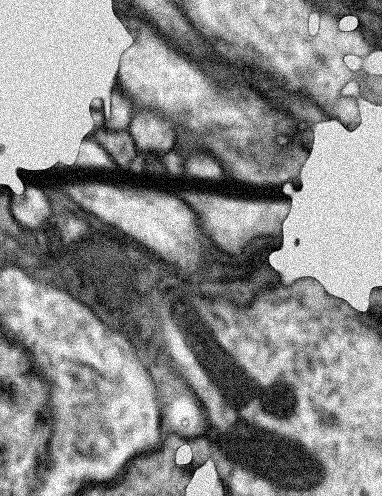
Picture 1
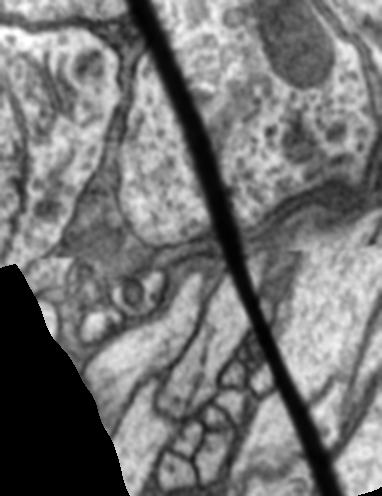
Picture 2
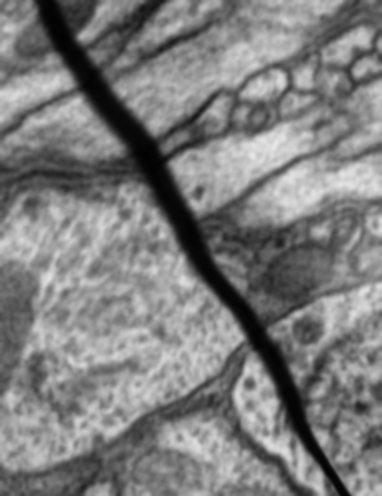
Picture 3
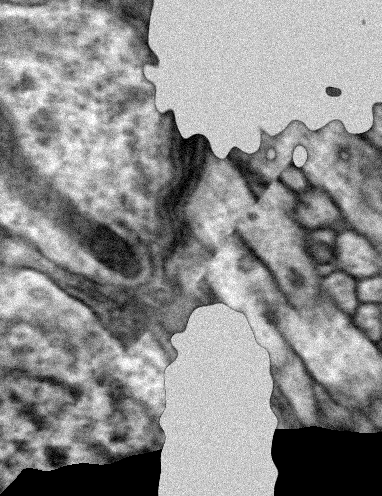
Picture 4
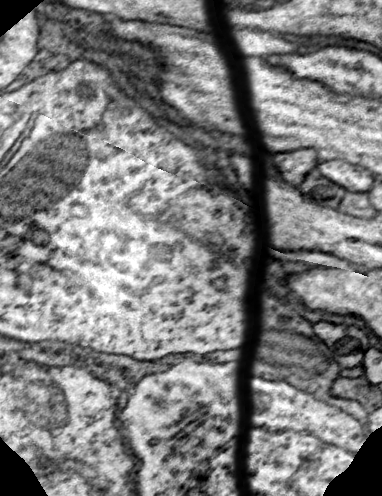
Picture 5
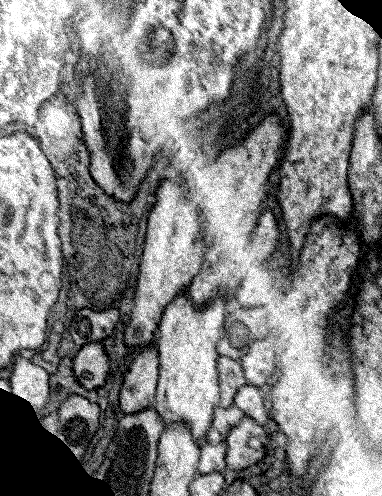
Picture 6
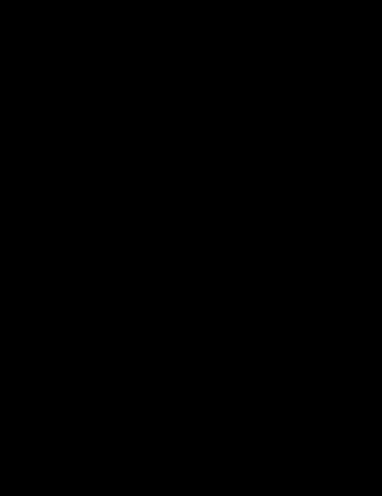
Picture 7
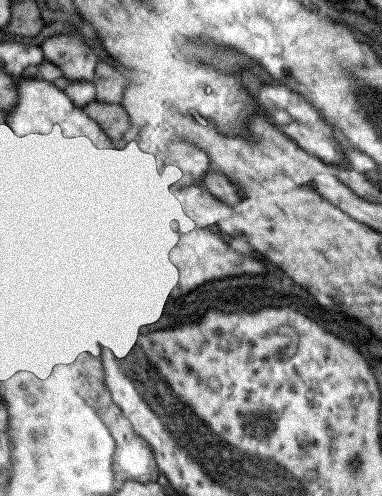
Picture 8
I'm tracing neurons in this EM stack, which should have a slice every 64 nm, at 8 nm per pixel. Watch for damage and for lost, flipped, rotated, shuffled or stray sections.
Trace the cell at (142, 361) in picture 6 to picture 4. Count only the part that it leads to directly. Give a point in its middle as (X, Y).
(295, 385)

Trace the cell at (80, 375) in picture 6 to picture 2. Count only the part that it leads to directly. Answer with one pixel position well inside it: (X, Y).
(95, 324)

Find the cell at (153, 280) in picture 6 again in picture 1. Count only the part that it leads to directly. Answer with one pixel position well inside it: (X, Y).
(164, 225)

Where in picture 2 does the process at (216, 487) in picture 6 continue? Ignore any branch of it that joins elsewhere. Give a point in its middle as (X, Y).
(175, 473)

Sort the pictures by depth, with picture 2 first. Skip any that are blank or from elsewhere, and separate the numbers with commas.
2, 5, 3, 4, 8, 1, 6

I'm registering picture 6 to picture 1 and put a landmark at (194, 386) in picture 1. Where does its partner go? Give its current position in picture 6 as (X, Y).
(83, 135)

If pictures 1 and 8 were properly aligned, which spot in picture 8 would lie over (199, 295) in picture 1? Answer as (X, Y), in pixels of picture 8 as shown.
(150, 344)

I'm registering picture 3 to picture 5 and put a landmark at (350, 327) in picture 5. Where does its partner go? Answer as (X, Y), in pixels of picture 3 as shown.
(335, 207)

